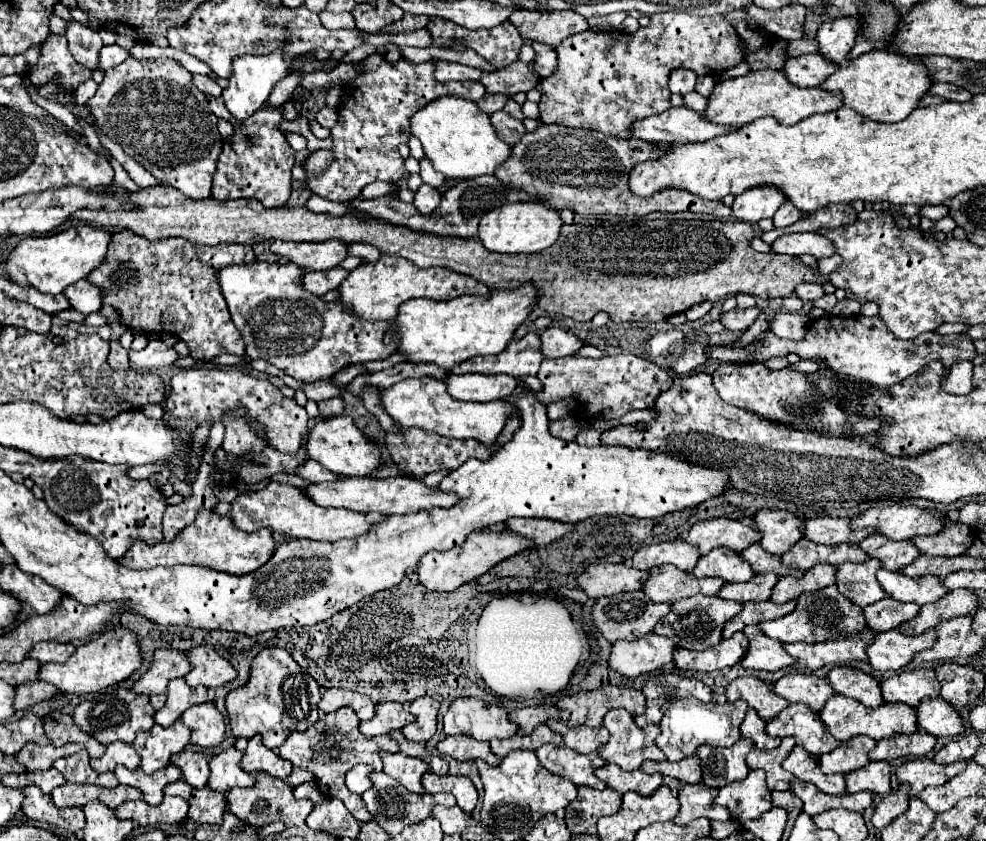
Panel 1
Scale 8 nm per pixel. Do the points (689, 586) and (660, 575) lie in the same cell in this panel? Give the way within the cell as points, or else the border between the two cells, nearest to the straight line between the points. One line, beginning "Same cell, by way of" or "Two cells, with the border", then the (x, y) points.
Same cell, by way of (674, 586)

